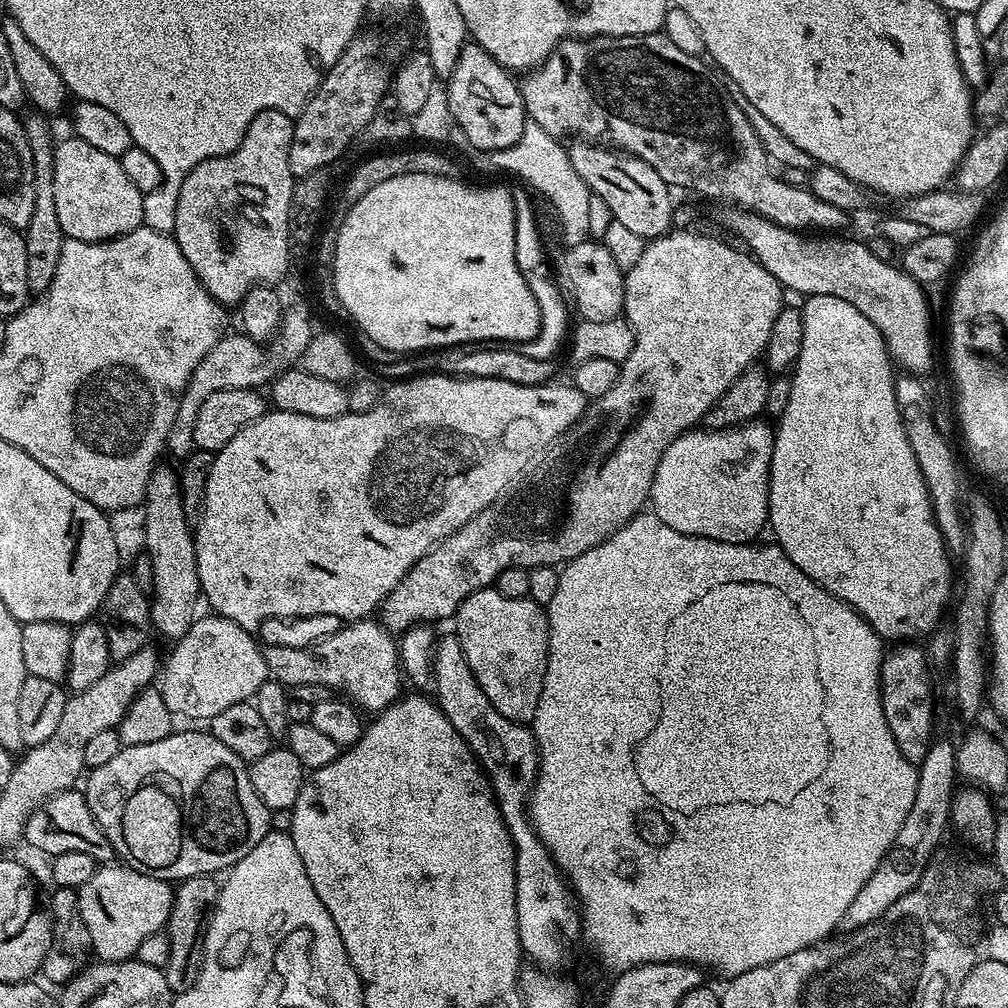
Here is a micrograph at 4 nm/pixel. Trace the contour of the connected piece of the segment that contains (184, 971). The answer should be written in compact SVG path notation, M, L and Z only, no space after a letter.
M215 875L191 876L179 881L172 894L172 909L168 915L166 931L170 938L170 962L164 967L164 977L173 994L190 990L200 973L204 957L204 930L206 917L220 893L220 884Z

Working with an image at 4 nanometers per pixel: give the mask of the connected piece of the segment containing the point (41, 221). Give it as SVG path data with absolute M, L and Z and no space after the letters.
M32 114L36 116L24 116L22 123L26 142L30 146L30 154L34 162L34 214L30 222L22 230L24 245L26 246L26 282L29 293L43 294L48 291L50 282L54 282L54 273L58 270L58 258L62 258L62 246L66 239L62 230L62 222L58 222L58 210L54 206L54 150L57 141L52 140L52 128L48 125L49 117L44 114Z

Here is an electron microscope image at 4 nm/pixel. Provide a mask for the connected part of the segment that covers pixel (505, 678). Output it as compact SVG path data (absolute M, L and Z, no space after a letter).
M489 586L470 594L460 604L454 617L454 635L459 640L494 710L515 724L527 725L538 710L542 682L548 661L548 613L529 598L506 598Z

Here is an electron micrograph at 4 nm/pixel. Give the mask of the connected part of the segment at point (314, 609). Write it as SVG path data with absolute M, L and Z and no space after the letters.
M421 374L414 375L411 378L401 379L395 386L383 393L381 402L378 406L374 406L374 410L369 412L350 412L347 411L342 416L334 418L310 418L306 414L290 414L279 410L265 411L264 415L257 418L250 426L243 428L238 434L234 434L234 438L230 438L230 442L226 442L226 446L222 446L219 452L215 453L210 466L210 478L206 482L206 510L202 510L202 518L200 523L195 525L194 539L196 542L196 557L198 558L198 578L200 579L200 590L203 599L208 600L208 604L213 613L229 619L230 622L237 623L238 626L246 631L255 633L256 628L263 626L267 620L272 620L277 616L280 620L292 620L295 616L337 616L340 622L351 622L361 618L368 618L373 615L372 611L379 609L384 603L384 599L391 594L398 586L411 568L427 556L440 541L445 540L450 534L454 534L462 526L466 526L466 522L470 522L470 518L477 516L482 510L486 510L486 506L490 506L495 500L501 499L513 487L514 482L519 481L533 467L535 461L539 460L541 455L548 451L550 445L555 444L577 420L584 414L586 401L583 394L577 388L572 387L571 383L556 384L557 382L549 382L540 385L515 385L514 382L500 381L488 377L461 378L456 375L445 374Z

